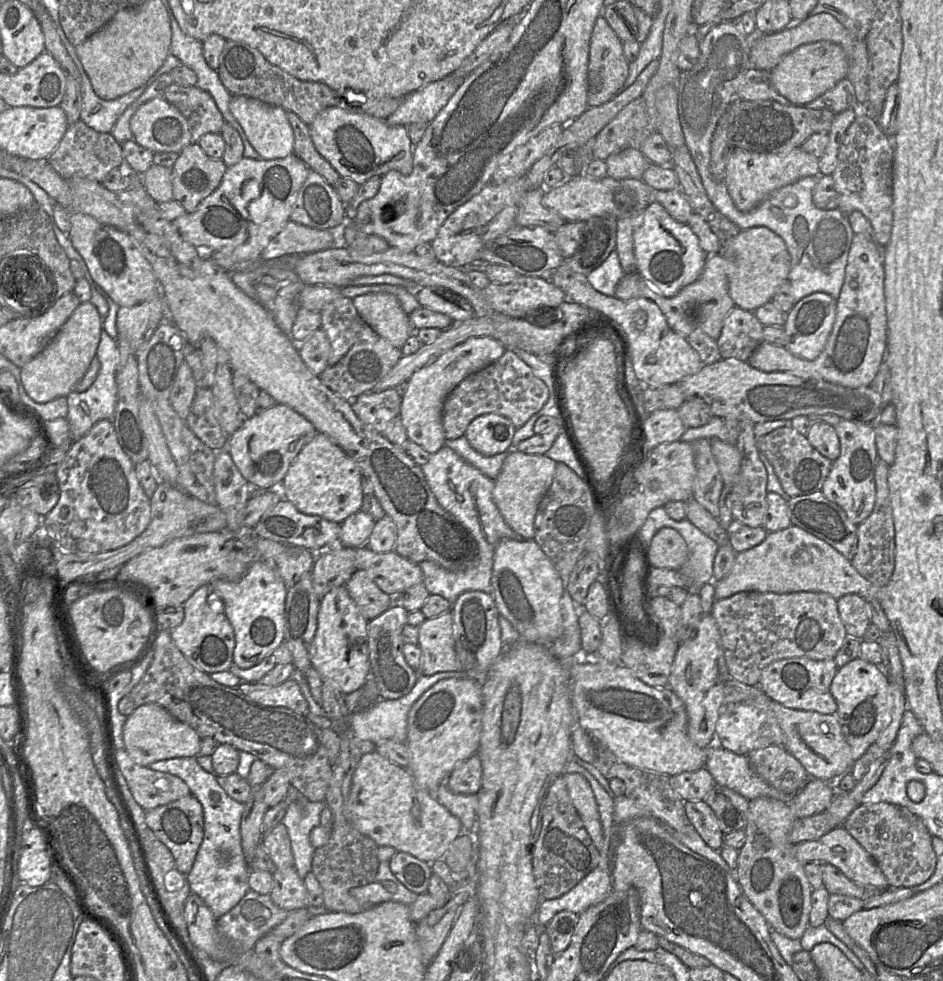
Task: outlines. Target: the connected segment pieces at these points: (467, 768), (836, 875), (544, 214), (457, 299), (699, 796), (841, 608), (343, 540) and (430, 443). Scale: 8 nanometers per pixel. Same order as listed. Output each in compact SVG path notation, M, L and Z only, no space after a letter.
M477 754L459 763L446 780L455 794L477 794L482 786L482 765Z
M820 863L823 886L829 894L840 894L859 899L874 897L885 889L863 886L845 876L837 867L829 863Z
M544 186L525 192L519 201L515 219L517 226L542 227L555 233L566 221L554 210L543 204Z
M444 287L416 288L415 296L421 307L447 315L453 322L463 322L475 316L471 304L461 295Z
M706 767L670 777L672 789L683 801L702 801L716 782Z
M846 594L837 600L837 606L846 633L855 639L862 639L872 623L867 601L857 594Z
M359 510L348 516L340 525L339 544L358 548L364 546L375 525L373 517Z
M470 337L444 352L434 362L416 370L407 381L408 387L402 397L399 413L408 439L429 454L440 450L445 442L442 408L446 397L462 380L495 362L504 352L505 347L494 338Z

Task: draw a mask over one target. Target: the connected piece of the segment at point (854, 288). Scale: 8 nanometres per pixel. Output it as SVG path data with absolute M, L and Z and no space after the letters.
M854 234L843 286L836 300L833 328L822 352L815 360L805 360L793 355L786 347L762 341L748 359L749 365L763 372L789 372L850 388L870 386L881 363L885 361L887 345L883 248L864 234Z

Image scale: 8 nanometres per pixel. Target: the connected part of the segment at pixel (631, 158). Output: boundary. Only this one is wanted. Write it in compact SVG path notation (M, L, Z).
M626 147L610 155L606 160L608 174L614 179L641 179L651 162L640 148Z

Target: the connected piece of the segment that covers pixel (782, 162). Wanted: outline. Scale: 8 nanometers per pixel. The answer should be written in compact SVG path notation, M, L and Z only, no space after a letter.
M797 147L786 155L732 148L726 165L725 184L736 206L748 212L777 189L810 176L820 176L819 159Z

